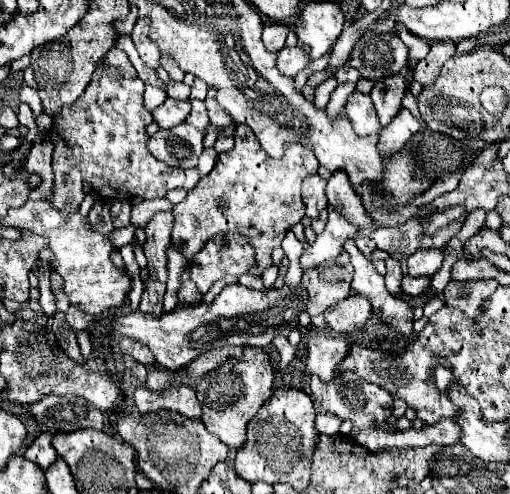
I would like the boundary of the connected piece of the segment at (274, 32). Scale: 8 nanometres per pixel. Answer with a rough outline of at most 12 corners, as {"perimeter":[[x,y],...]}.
{"perimeter":[[268,22],[264,26],[264,44],[278,52],[284,48],[290,26]]}

